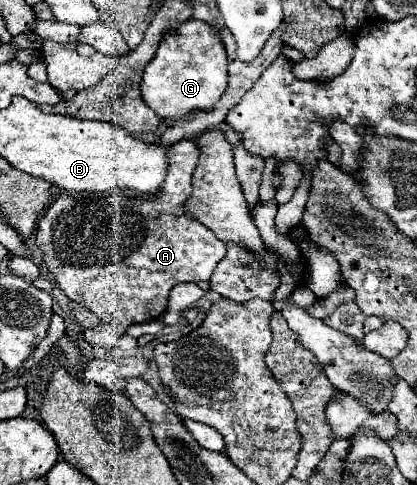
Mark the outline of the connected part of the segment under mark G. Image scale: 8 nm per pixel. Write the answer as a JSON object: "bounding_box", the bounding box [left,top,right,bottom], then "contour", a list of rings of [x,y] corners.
{"bounding_box":[141,19,227,121],"contour":[[[189,19],[167,33],[141,79],[143,101],[161,117],[179,121],[195,109],[209,111],[227,89],[227,53],[205,21]]]}

